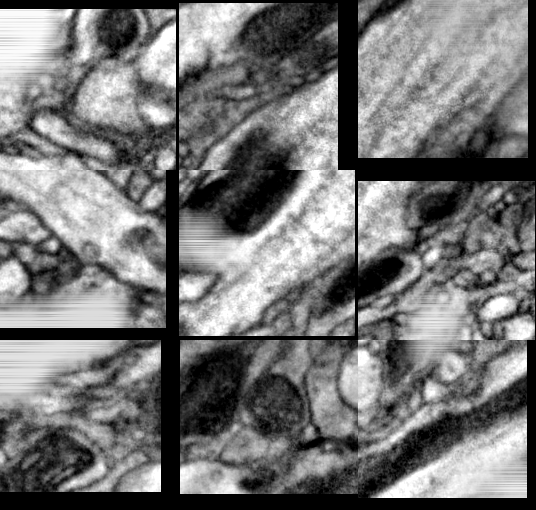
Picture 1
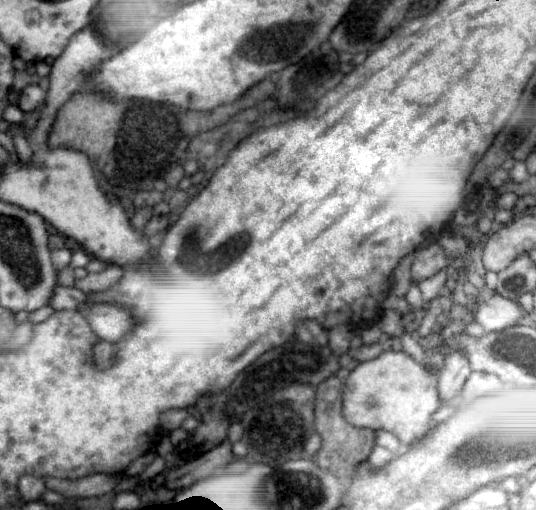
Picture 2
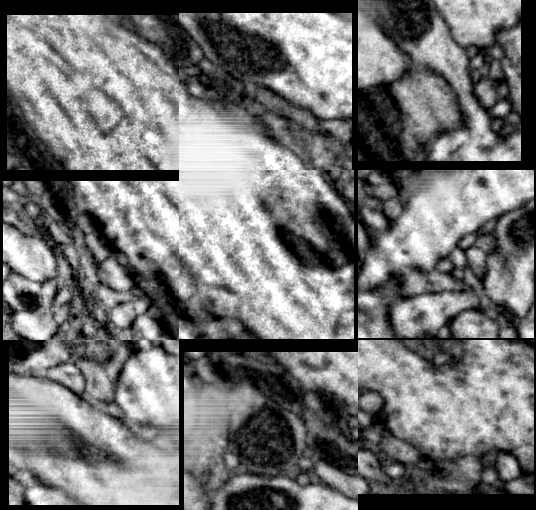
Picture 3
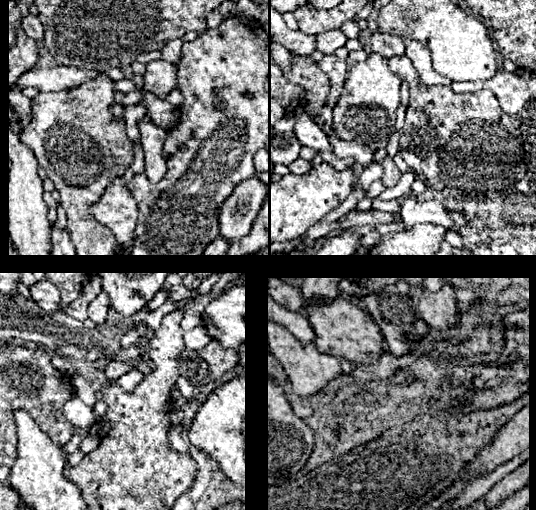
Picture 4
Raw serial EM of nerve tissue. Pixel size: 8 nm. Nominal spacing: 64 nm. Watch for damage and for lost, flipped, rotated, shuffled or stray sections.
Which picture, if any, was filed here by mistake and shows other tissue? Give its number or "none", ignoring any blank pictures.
4

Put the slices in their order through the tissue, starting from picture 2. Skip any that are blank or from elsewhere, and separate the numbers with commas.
2, 3, 1

